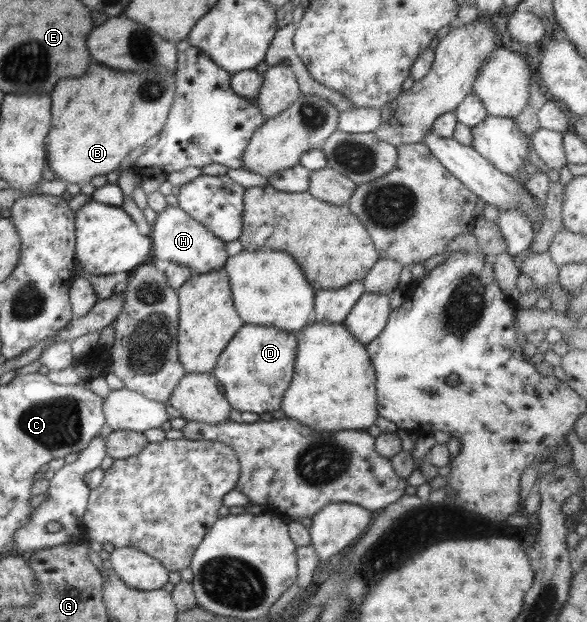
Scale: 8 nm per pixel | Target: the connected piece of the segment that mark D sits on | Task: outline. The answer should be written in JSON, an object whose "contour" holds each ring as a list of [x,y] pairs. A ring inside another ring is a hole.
{"contour":[[[245,323],[227,343],[210,373],[223,384],[231,408],[255,414],[272,413],[281,408],[283,395],[291,384],[296,352],[296,333]]]}

